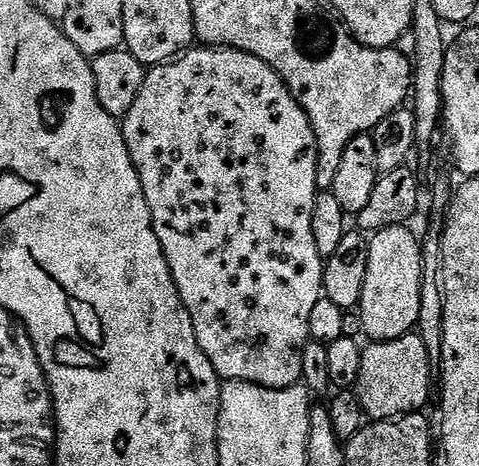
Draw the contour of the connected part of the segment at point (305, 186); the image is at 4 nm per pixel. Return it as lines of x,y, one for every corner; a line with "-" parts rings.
198,45
186,50
172,61
146,69
143,88
131,104
131,112
121,122
121,131
131,152
131,160
143,184
143,196
151,208
155,236
163,248
163,256
171,268
179,296
191,316
195,340
203,348
203,356
211,360
211,368
227,382
250,382
263,388
285,390
301,382
303,348
311,341
309,325
315,304
323,297
323,272
325,259
315,248
315,232
311,232
311,212
315,212
317,188
317,141
307,112
289,91
287,84
259,56
236,50
230,46

